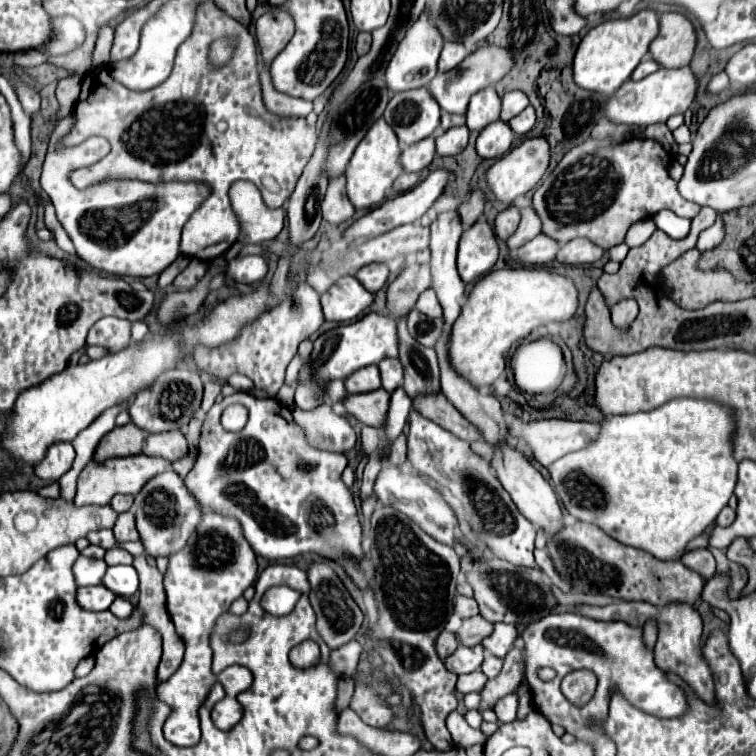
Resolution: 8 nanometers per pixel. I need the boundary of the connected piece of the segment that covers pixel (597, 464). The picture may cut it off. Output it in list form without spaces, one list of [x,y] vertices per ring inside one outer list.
[[[677,398],[649,412],[605,418],[601,422],[599,438],[585,450],[553,462],[547,470],[555,494],[571,516],[597,524],[607,536],[625,546],[645,550],[657,560],[679,560],[683,548],[687,548],[687,544],[717,518],[735,490],[737,462],[731,452],[733,430],[735,422],[729,408],[707,400]]]

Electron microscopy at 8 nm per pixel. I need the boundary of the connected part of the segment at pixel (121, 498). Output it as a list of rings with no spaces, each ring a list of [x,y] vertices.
[[[119,494],[119,496],[113,496],[111,498],[111,508],[115,512],[127,512],[133,504],[133,496],[127,496],[127,494]]]

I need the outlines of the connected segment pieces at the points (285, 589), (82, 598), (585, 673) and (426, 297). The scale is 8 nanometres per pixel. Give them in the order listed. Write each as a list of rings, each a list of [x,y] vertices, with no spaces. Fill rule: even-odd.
[[[273,586],[265,592],[261,604],[263,608],[267,608],[267,612],[273,612],[275,616],[283,616],[293,610],[299,596],[301,594],[289,586]]]
[[[87,586],[77,588],[77,604],[85,610],[109,610],[115,594],[109,592],[105,586]]]
[[[575,670],[575,672],[567,674],[563,678],[563,682],[565,682],[565,696],[575,706],[587,704],[595,692],[595,686],[597,686],[597,678],[591,670]]]
[[[433,288],[425,290],[425,292],[419,296],[419,300],[417,300],[415,308],[417,308],[419,312],[427,314],[429,318],[439,318],[439,316],[443,314],[441,304],[439,304],[439,300],[437,300],[437,296],[435,296],[435,290],[433,290]]]

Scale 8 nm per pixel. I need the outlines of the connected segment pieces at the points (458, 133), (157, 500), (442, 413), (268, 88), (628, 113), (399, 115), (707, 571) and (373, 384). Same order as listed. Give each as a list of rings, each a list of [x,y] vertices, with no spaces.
[[[459,126],[459,128],[449,128],[437,138],[437,154],[439,156],[455,156],[467,146],[469,138],[469,128]]]
[[[167,470],[155,478],[151,478],[141,492],[135,496],[133,514],[137,518],[137,530],[141,534],[141,542],[145,546],[145,554],[159,558],[159,556],[171,556],[171,552],[179,552],[183,544],[187,544],[191,532],[195,532],[199,520],[201,520],[201,508],[197,508],[197,500],[191,496],[183,480],[177,476],[177,472]]]
[[[439,392],[439,396],[419,396],[419,400],[413,400],[413,408],[425,416],[431,418],[433,422],[437,422],[439,426],[443,426],[445,430],[453,432],[455,436],[473,442],[473,440],[481,440],[479,430],[469,424],[453,404],[449,404],[445,400],[445,396]]]
[[[271,78],[261,80],[263,84],[263,100],[265,106],[281,116],[307,116],[313,110],[313,102],[307,100],[299,100],[299,98],[291,98],[287,94],[281,94],[273,88]]]
[[[689,66],[683,68],[659,68],[651,76],[633,82],[627,80],[607,102],[605,116],[617,124],[637,124],[637,126],[649,126],[653,122],[665,122],[673,114],[683,114],[695,100],[699,88],[699,80],[693,74]]]
[[[425,86],[411,92],[397,92],[385,108],[385,122],[395,130],[403,146],[411,146],[435,134],[439,126],[439,104]]]
[[[697,548],[697,550],[687,552],[687,554],[681,558],[681,562],[683,562],[687,568],[699,572],[699,574],[705,576],[705,578],[711,578],[711,576],[715,574],[715,558],[713,558],[713,554],[711,554],[707,548]]]
[[[365,366],[361,370],[355,370],[345,382],[345,388],[349,394],[361,394],[361,392],[371,392],[381,386],[381,376],[377,366]]]

